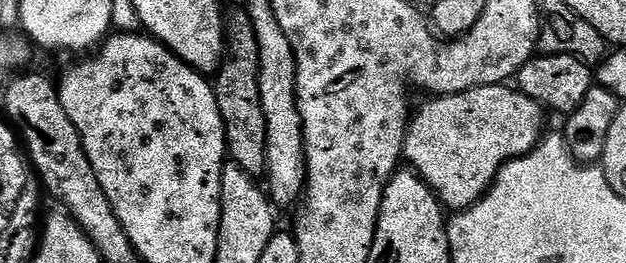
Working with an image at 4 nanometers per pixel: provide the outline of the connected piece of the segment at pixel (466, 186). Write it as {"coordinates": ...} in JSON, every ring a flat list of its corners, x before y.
{"coordinates":[[509,84,480,86,425,101,429,102,418,110,416,107,412,115,403,158,413,173,432,188,442,207,453,212,475,205,488,194,501,167,512,158,532,152,543,137,543,108]]}

